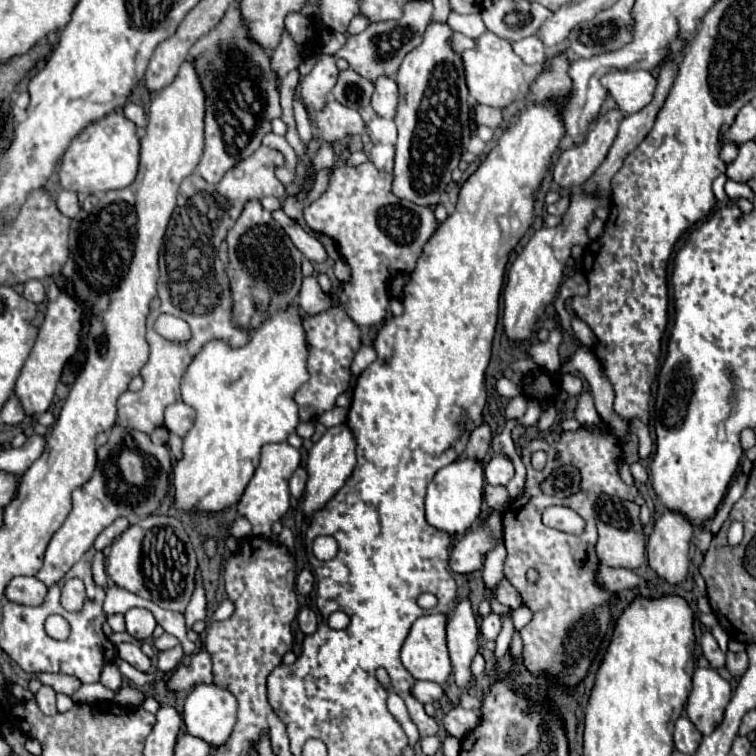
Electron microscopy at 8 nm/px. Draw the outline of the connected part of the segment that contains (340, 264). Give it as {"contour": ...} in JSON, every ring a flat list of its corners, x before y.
{"contour":[[338,258,338,260,334,262,334,274,336,274,336,278,338,278,340,282,348,282,348,280,350,280,350,266,348,266,342,258]]}

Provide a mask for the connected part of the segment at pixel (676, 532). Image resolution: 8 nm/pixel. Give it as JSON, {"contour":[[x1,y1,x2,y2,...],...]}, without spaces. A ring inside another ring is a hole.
{"contour":[[666,510,654,524,646,546,648,564,668,584,680,584,688,576,690,538,692,524,682,514]]}

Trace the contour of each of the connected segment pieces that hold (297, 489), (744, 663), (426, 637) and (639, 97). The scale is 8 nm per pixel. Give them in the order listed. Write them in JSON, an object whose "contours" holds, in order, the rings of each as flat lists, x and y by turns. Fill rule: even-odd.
{"contours":[[[298,466,296,472,294,472,292,478,290,478,290,494,292,494,294,498,300,498,300,496,302,496,304,486,306,486,306,478,308,478,306,468,304,468,304,466]],[[728,652,726,656,728,656,726,668,730,670,730,674,734,678,740,678,748,670,748,656,746,656,746,652]],[[426,614,412,624,410,634,402,646,402,664,416,680,432,680,444,684,446,678,450,676,452,666,446,648,446,622,448,622,446,614]],[[646,70,608,72,602,76,602,86,610,92,622,112,634,114,652,102,656,76]]]}

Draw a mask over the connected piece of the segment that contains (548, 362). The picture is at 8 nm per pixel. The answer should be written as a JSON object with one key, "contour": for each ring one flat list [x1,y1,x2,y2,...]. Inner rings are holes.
{"contour":[[540,342,540,344,534,344,528,348,530,356,548,372,554,372,560,368,560,356,558,356,558,348,552,346,550,342]]}

